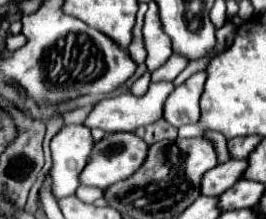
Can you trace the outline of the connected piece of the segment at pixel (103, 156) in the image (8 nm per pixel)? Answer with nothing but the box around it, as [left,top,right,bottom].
[81,132,149,188]

